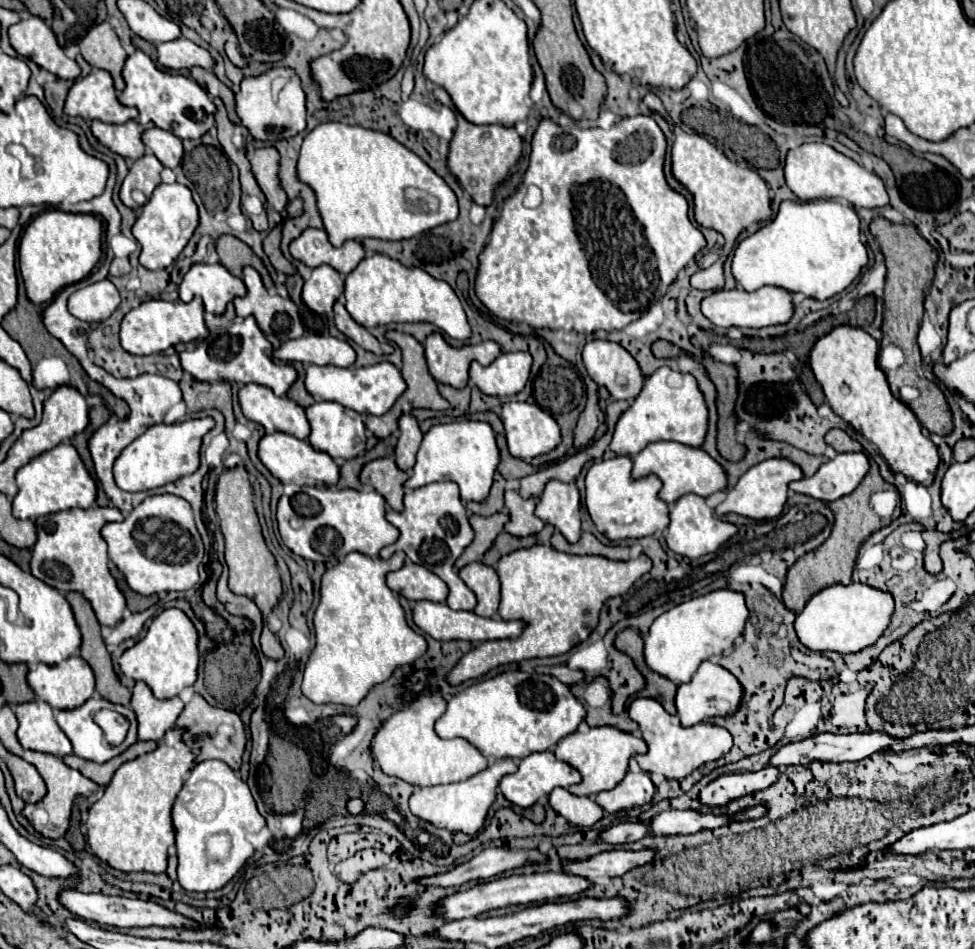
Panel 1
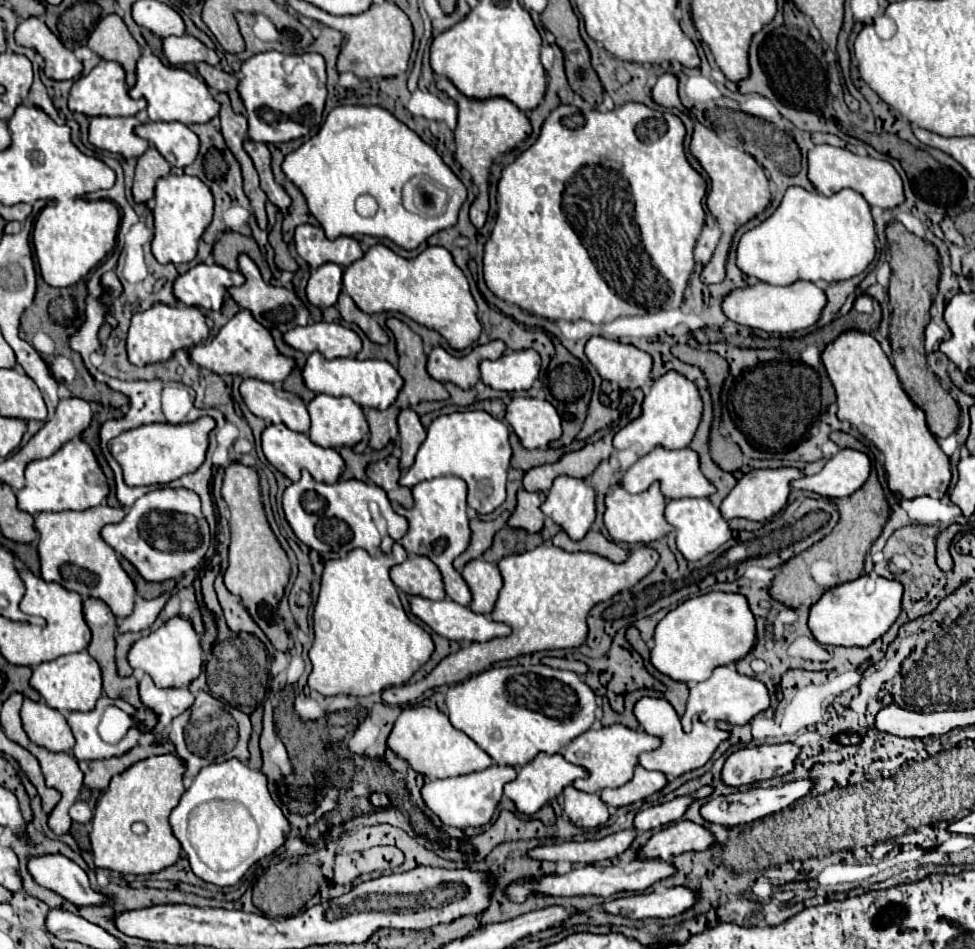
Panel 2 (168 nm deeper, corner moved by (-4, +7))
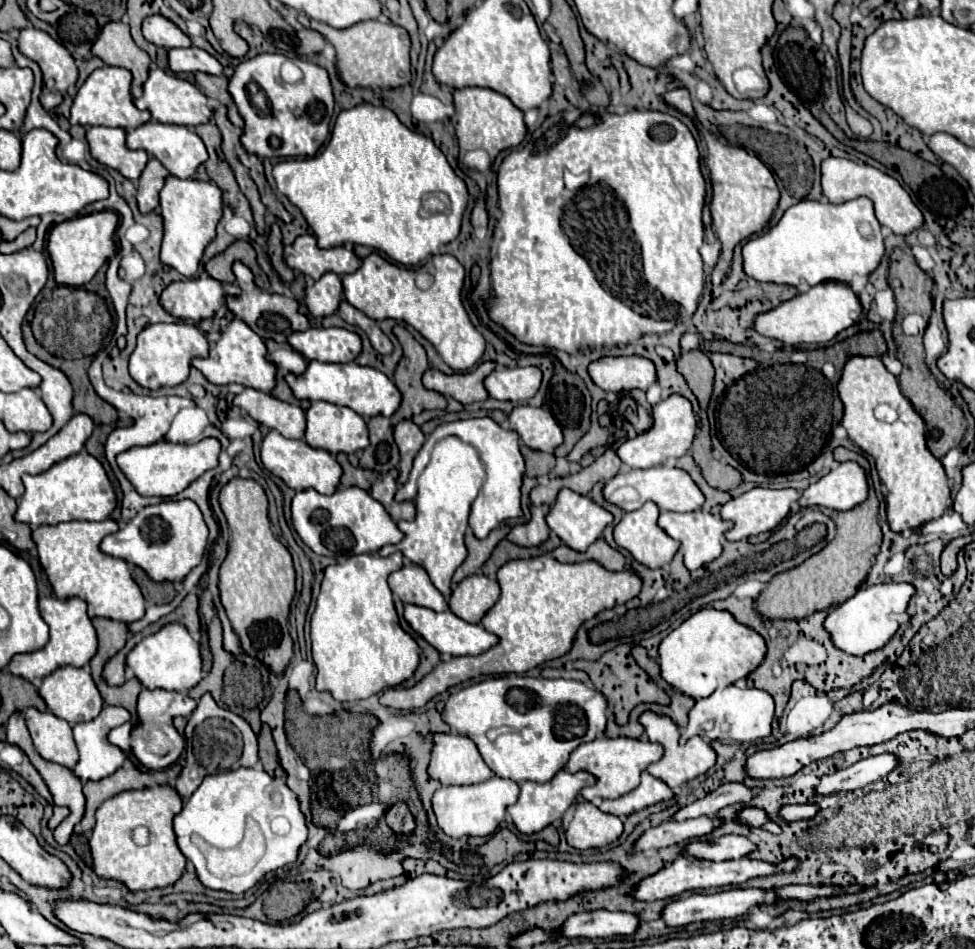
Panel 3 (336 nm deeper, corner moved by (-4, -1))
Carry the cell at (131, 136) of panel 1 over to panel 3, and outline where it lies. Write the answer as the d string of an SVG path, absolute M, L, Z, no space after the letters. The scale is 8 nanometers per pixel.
M92 126L86 132L86 140L90 144L90 154L98 162L116 168L128 180L138 180L148 162L144 150L130 150L126 146L126 130L122 128Z

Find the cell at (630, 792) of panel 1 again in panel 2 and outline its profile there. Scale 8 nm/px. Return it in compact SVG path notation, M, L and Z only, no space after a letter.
M638 764L636 772L634 772L634 778L630 782L626 782L620 788L602 790L600 798L610 808L620 808L620 806L628 806L632 802L644 800L654 792L660 792L666 784L668 784L668 780L666 780L664 774L660 774L656 770L646 770Z

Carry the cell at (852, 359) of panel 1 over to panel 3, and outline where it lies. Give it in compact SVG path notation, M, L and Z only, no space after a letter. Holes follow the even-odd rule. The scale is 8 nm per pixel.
M852 356L842 368L838 394L844 404L842 426L848 430L852 442L876 460L878 474L888 488L886 508L890 528L894 532L904 532L942 516L952 504L948 476L940 460L934 458L934 454L928 450L924 420L902 396L896 376L890 374L876 356ZM884 402L892 404L892 408L898 412L898 420L892 424L880 422L874 416L874 408Z

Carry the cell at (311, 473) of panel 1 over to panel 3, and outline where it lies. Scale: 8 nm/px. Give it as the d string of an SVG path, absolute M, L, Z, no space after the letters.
M270 430L264 436L264 442L262 442L262 464L272 474L282 478L290 488L294 488L294 490L314 488L320 494L334 494L334 490L340 484L340 476L342 476L342 468L336 462L334 454L330 454L326 450L310 448L304 440L288 440L276 430Z

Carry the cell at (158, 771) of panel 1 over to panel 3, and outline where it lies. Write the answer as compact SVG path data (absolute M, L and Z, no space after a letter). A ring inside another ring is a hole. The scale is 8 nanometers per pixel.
M148 786L144 790L128 790L108 798L96 810L96 826L92 830L90 848L94 872L102 878L124 882L128 890L150 890L174 884L186 866L186 858L176 846L172 818L182 810L180 794L170 786ZM136 826L150 828L150 844L136 846L130 838Z

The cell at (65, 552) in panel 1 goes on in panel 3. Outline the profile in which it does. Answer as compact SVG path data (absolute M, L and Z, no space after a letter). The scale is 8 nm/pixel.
M110 518L102 522L60 522L54 526L38 526L32 538L38 546L40 564L54 588L56 598L66 600L78 596L88 604L88 616L104 616L120 622L136 622L144 616L144 598L138 584L132 580L124 560L106 556L98 548L100 540L118 530L118 524Z

